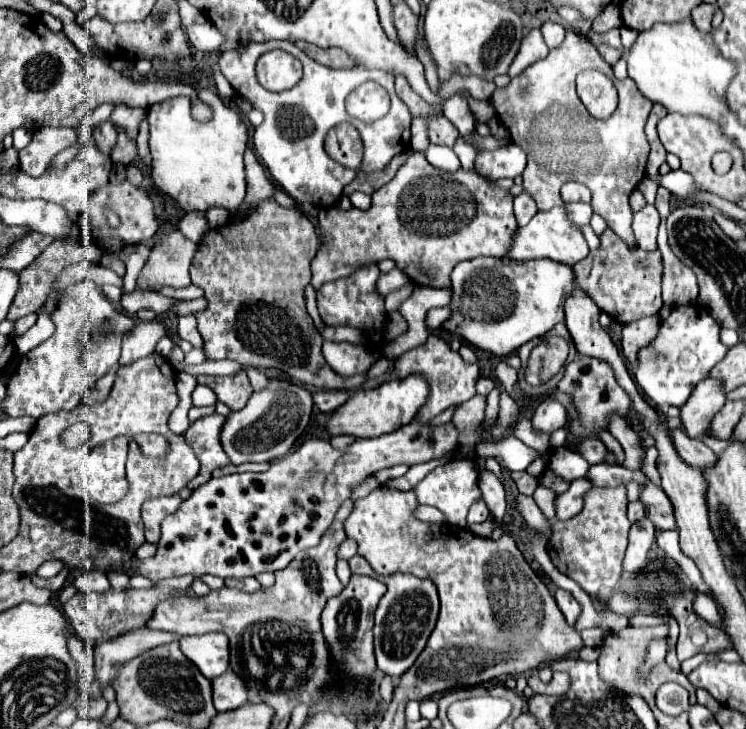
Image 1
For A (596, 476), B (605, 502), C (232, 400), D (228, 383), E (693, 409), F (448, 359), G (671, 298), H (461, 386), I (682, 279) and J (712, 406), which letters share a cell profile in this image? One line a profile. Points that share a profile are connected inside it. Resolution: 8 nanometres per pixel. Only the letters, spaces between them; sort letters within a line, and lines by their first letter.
A
B
C D
E J
F H
G I

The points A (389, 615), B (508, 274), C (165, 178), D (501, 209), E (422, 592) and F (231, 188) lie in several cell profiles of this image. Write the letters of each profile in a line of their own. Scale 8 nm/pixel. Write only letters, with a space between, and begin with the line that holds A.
A E
B
C F
D

